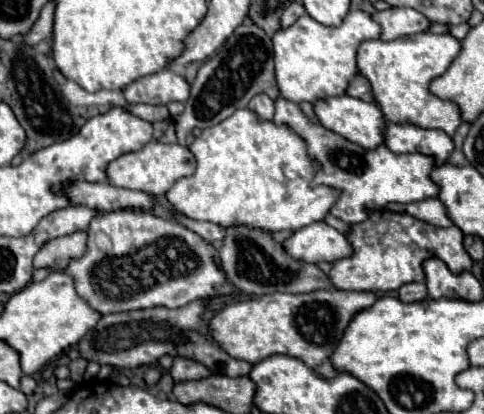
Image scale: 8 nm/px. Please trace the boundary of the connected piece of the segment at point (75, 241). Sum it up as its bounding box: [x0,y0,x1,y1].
[34,231,86,269]

